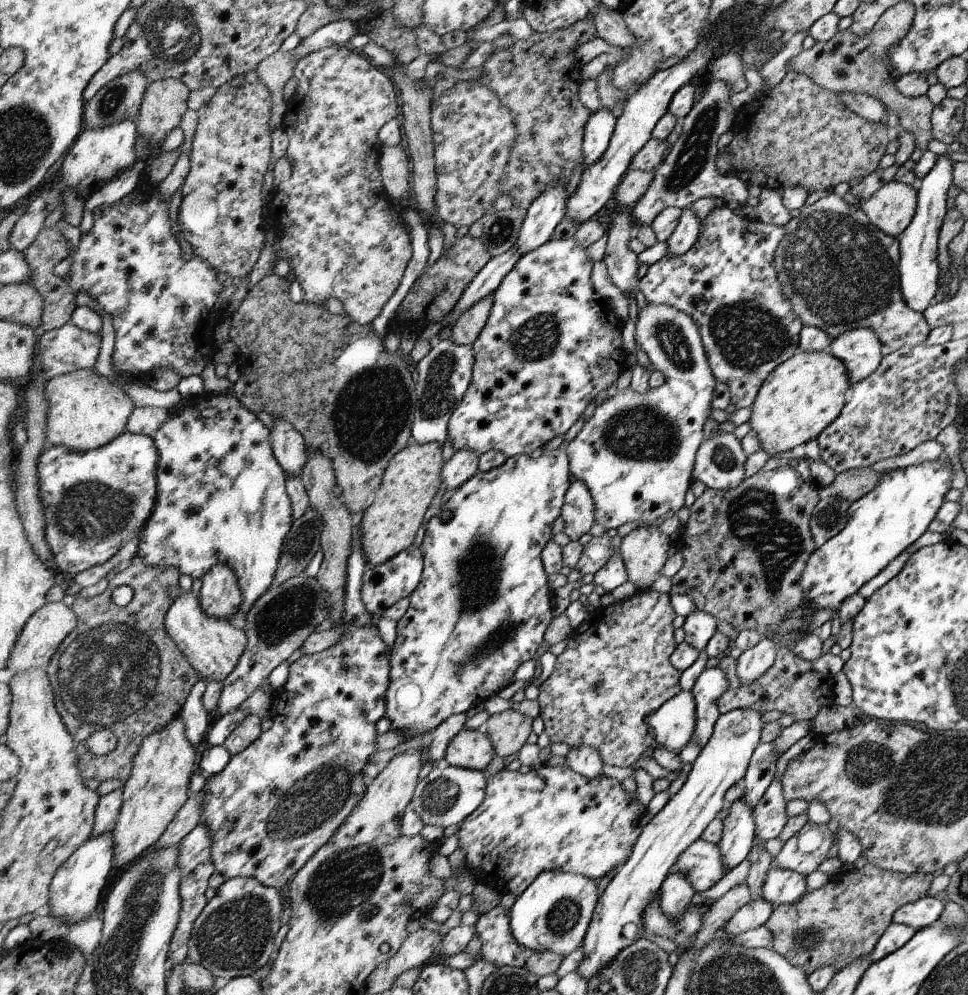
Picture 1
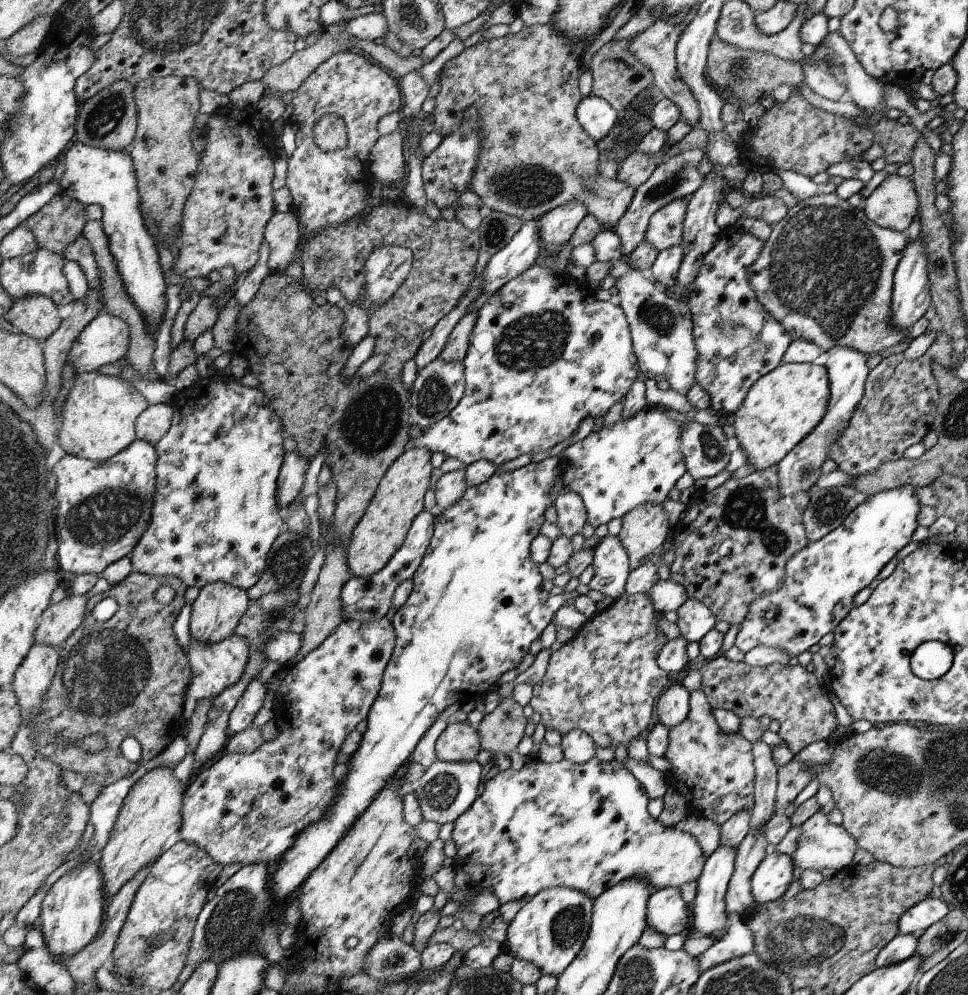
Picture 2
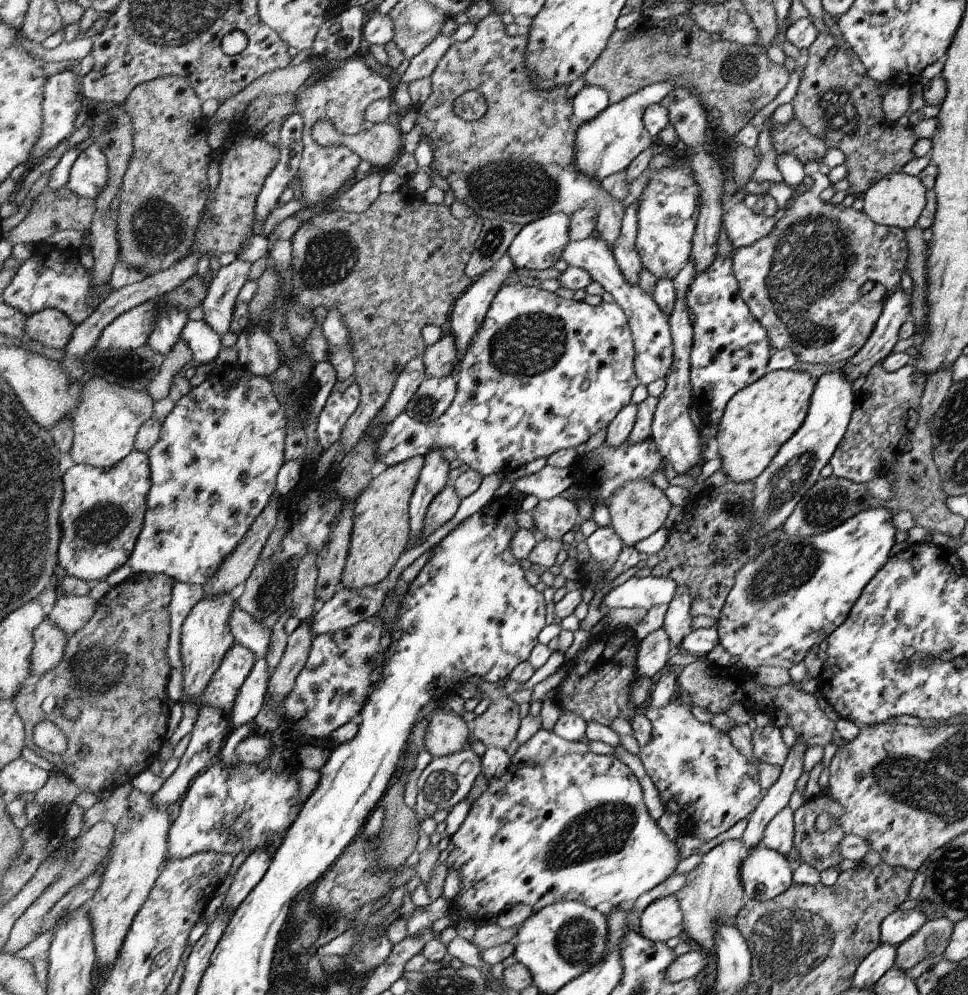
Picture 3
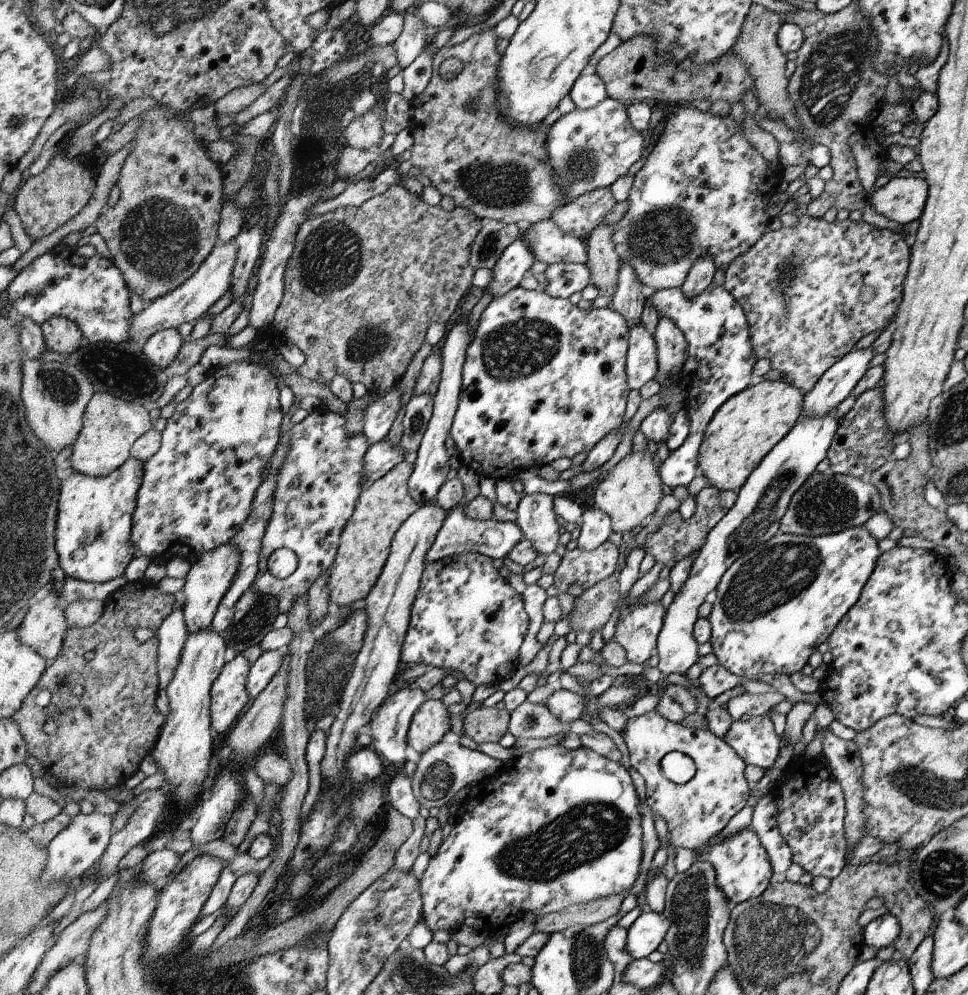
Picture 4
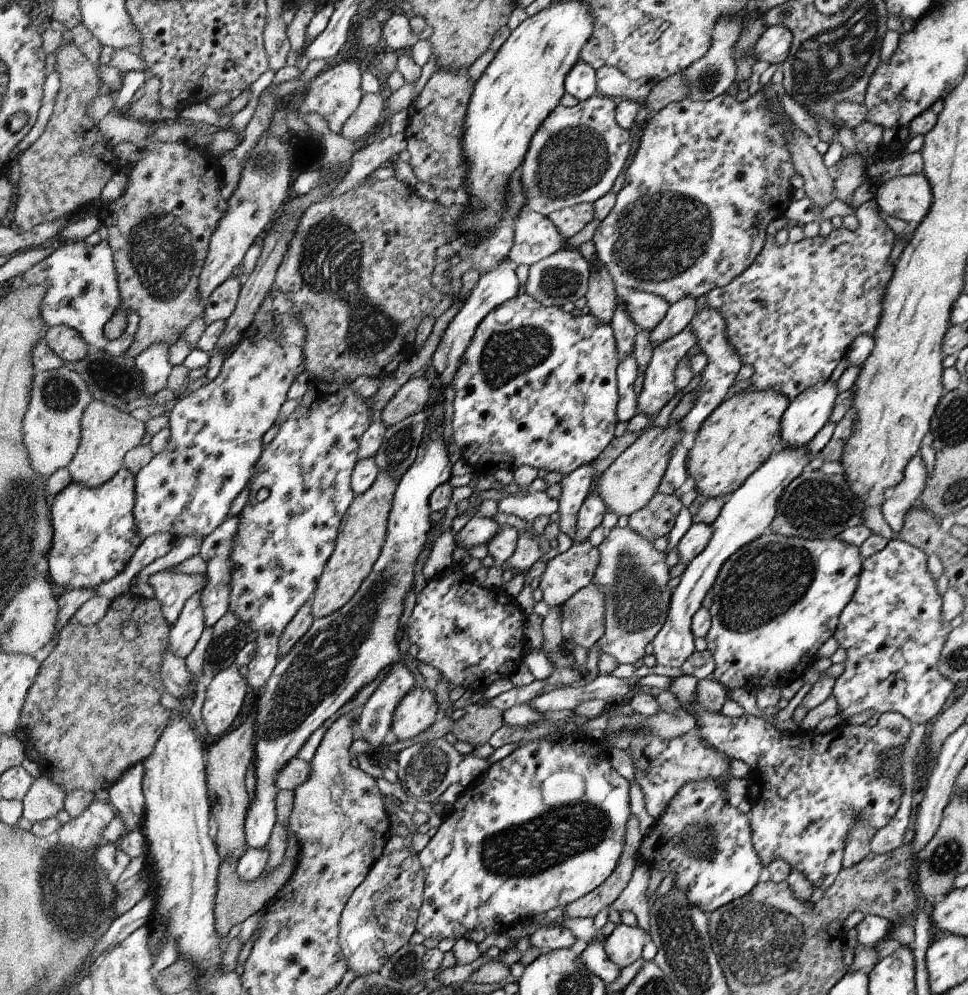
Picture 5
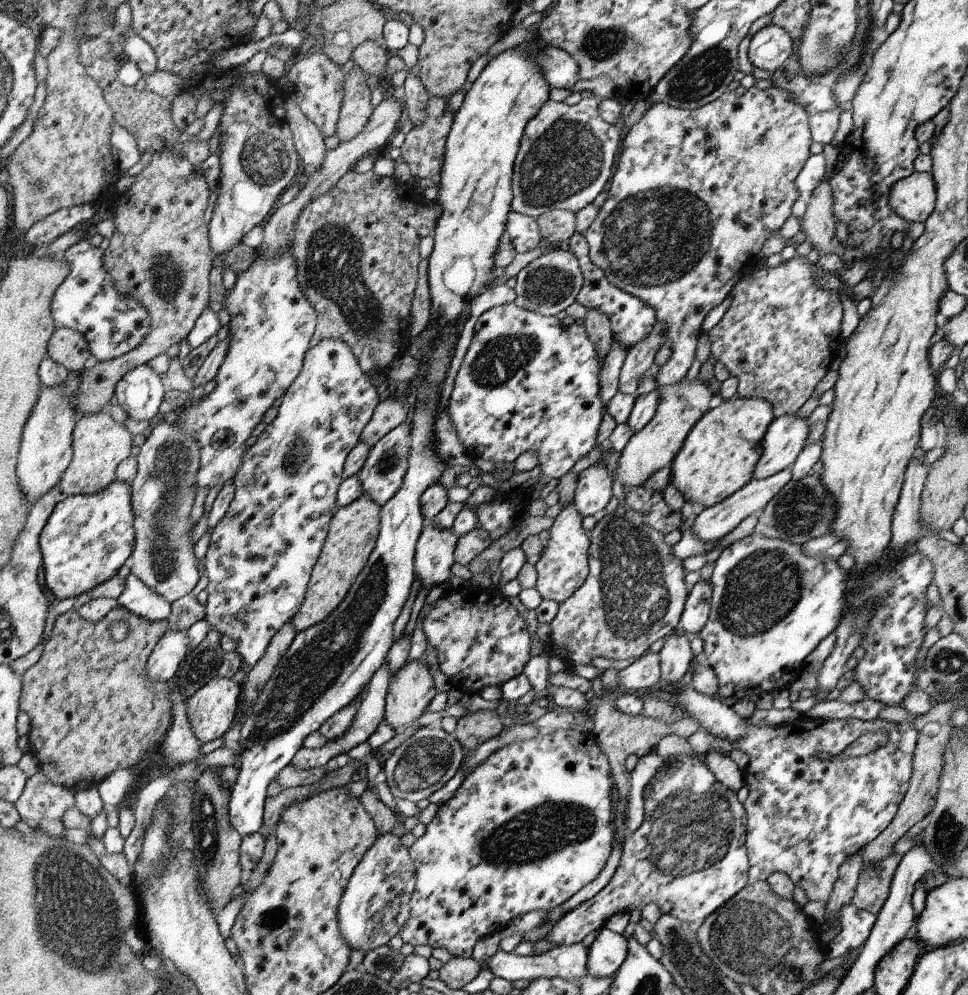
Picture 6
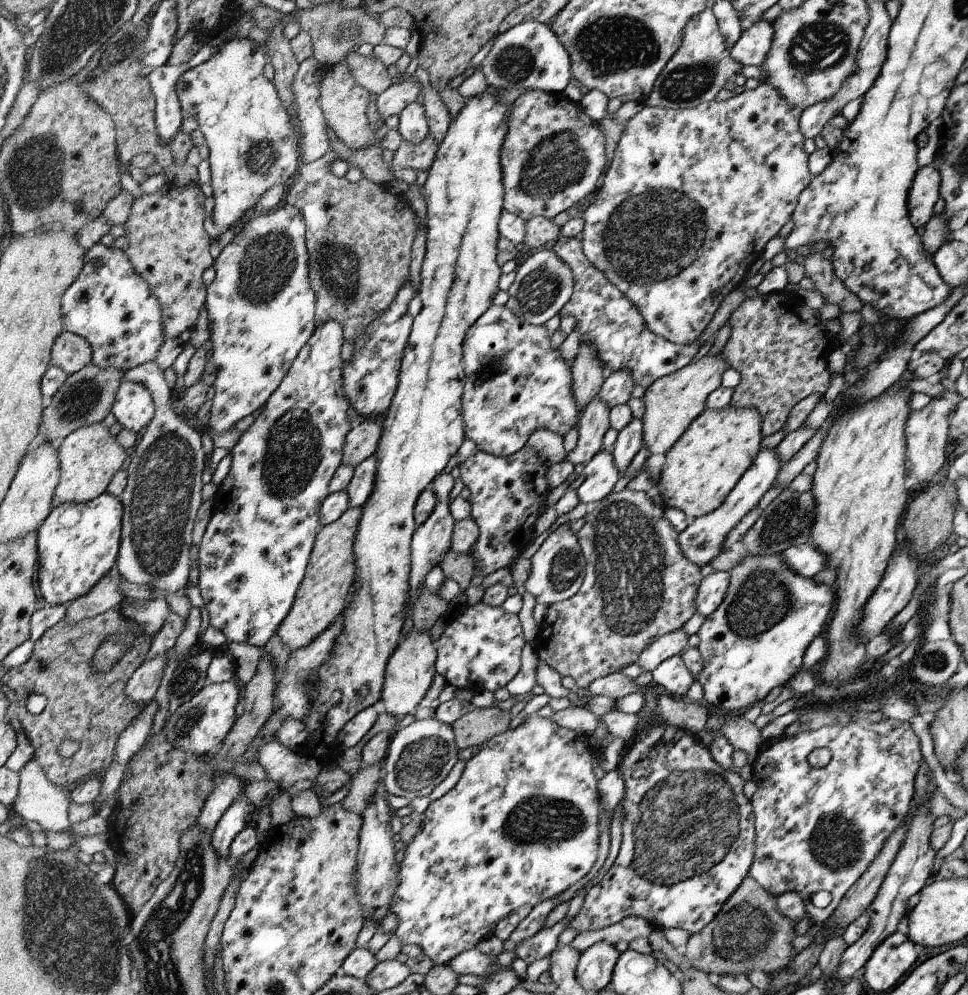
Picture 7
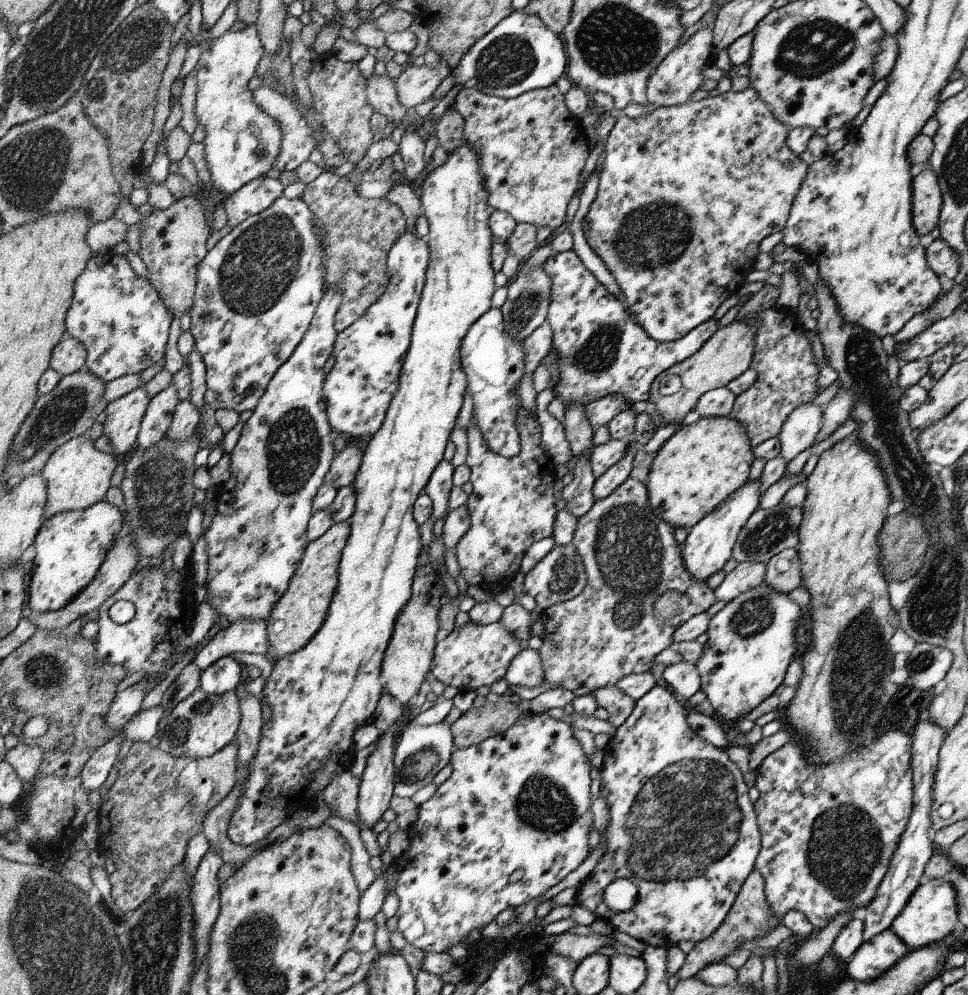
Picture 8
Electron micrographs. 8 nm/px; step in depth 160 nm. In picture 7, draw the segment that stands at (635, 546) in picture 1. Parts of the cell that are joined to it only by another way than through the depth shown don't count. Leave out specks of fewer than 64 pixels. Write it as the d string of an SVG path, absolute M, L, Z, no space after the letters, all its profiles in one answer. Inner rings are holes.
M721 354L705 355L694 363L688 363L680 371L663 376L648 388L643 396L645 413L643 416L643 446L648 446L652 454L666 454L677 440L685 434L694 419L702 414L711 393L720 387L722 374L730 368Z

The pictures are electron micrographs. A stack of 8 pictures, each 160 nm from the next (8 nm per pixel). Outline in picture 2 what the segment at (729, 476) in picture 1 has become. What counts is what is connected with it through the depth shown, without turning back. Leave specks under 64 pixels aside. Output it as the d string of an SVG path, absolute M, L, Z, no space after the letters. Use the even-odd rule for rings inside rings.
M687 421L682 428L682 452L688 474L698 480L710 478L726 468L731 452L738 446L736 440L728 440L717 424Z

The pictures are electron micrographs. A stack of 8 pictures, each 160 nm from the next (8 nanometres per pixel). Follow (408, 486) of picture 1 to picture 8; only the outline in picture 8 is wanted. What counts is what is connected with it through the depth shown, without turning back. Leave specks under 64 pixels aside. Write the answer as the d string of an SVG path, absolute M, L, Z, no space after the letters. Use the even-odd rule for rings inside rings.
M348 521L334 523L320 538L308 542L305 554L288 590L266 619L268 652L274 659L294 654L304 648L322 628L339 583L342 548L349 540L352 526Z

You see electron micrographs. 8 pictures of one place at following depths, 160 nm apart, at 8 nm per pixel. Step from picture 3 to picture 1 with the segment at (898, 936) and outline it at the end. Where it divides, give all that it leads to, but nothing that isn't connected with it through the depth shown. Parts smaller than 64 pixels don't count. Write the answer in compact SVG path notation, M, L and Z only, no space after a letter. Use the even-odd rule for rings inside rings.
M923 896L921 899L900 908L894 914L893 922L897 925L911 926L919 931L938 921L944 909L944 901L940 901L934 896Z

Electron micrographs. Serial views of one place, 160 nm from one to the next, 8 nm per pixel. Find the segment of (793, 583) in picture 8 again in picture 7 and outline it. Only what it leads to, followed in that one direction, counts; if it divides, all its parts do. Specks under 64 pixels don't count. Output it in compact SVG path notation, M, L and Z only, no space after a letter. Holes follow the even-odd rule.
M810 542L788 547L779 556L795 573L810 579L827 566L825 556Z

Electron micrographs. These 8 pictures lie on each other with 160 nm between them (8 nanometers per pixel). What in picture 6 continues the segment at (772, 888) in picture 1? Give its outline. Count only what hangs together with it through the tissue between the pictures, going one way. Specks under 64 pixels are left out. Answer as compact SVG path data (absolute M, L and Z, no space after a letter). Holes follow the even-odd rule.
M676 754L674 756L675 762L672 761L671 765L659 767L657 773L644 785L643 788L643 799L644 799L644 818L640 825L631 830L623 840L621 849L621 859L618 868L614 871L611 876L610 882L595 894L590 900L583 902L580 906L577 906L573 911L568 911L566 916L563 916L552 928L547 936L547 940L554 941L558 946L560 945L573 945L574 943L580 943L586 938L591 932L600 931L604 928L607 920L612 918L614 914L618 912L628 912L632 910L642 910L646 904L654 902L658 904L661 912L664 915L670 915L684 921L685 923L694 924L694 922L702 922L706 920L714 911L728 903L738 891L741 891L749 882L749 874L746 874L748 870L748 857L746 856L746 847L744 846L744 836L746 834L746 811L744 806L740 804L740 800L736 798L736 791L730 787L726 788L725 784L722 784L716 777L716 774L708 767L705 762L702 762L698 757L688 756L686 754Z

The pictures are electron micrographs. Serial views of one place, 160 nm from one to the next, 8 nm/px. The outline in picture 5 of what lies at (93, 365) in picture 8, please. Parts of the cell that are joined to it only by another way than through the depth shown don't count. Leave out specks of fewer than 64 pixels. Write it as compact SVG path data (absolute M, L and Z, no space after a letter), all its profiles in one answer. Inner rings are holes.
M85 239L62 242L56 252L22 277L27 284L46 285L49 288L43 304L43 315L50 328L58 325L71 326L85 336L93 350L106 351L114 356L127 354L140 329L140 317L137 312L127 311L127 326L122 336L114 340L106 338L106 324L112 320L112 316L116 316L122 304L114 250L107 240L95 246L88 244Z

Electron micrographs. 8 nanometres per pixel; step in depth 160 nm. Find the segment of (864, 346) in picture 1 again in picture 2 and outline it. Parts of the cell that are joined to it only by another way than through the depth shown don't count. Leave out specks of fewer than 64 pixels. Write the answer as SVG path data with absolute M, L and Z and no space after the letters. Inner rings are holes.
M832 347L826 354L828 360L824 366L829 373L830 394L828 412L824 419L812 429L785 458L777 464L777 484L782 497L787 497L799 492L810 493L815 489L815 484L822 474L822 464L828 458L830 447L837 442L839 437L849 426L849 420L853 418L857 404L865 393L865 382L870 370L866 366L867 358L864 353L851 350L848 347Z

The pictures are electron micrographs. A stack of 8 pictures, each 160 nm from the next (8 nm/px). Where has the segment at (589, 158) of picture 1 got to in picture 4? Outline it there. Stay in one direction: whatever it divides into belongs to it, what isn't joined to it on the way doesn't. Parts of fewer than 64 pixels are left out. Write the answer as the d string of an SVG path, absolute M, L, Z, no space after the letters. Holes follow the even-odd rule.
M592 68L581 74L569 94L575 108L580 110L594 108L607 98L605 82Z

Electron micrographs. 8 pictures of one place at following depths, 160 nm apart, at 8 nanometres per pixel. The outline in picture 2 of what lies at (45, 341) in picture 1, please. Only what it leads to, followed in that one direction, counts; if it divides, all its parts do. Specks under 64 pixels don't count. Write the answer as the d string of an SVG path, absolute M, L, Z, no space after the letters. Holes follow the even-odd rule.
M104 311L80 335L69 360L78 373L92 372L126 357L130 344L131 332L124 317Z

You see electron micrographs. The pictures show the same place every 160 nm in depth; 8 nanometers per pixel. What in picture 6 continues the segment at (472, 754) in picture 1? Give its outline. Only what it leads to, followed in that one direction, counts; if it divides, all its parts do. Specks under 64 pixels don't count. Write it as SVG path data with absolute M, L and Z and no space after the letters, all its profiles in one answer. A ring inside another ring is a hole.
M424 659L408 660L390 679L385 696L384 722L400 732L420 717L434 694L434 680Z

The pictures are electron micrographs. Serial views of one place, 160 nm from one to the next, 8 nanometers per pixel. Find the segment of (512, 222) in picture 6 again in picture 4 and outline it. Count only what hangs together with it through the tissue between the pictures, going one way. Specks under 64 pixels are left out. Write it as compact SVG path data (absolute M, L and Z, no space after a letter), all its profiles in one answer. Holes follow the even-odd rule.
M551 219L536 223L525 232L527 244L536 261L553 263L581 263L588 260L585 240L564 233Z

